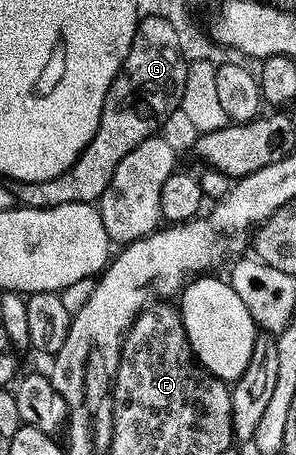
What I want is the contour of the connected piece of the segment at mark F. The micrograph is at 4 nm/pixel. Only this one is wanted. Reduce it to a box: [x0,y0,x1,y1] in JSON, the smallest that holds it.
[113,304,219,412]

